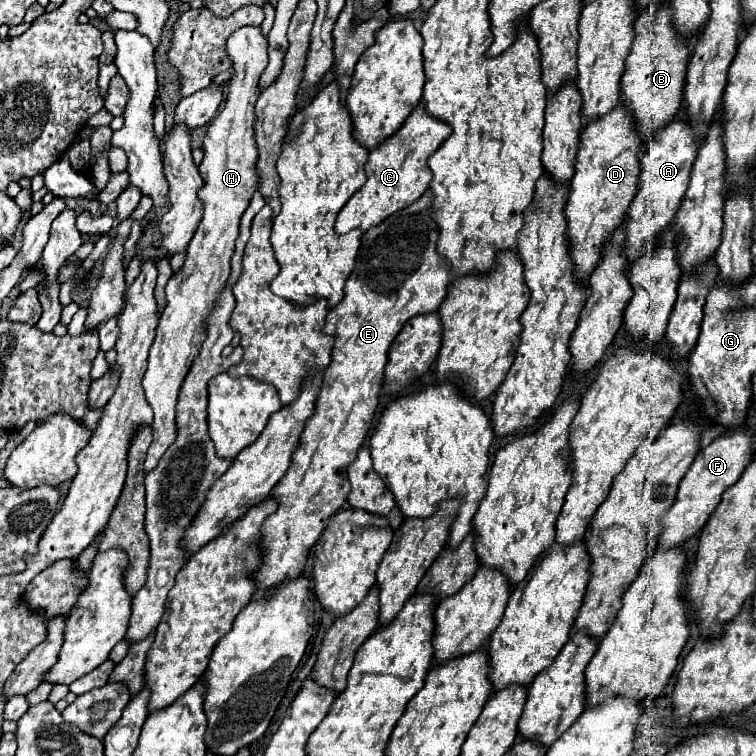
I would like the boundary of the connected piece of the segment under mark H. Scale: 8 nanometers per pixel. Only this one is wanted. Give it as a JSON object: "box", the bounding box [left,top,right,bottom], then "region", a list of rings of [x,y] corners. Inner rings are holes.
{"box":[143,27,267,475],"region":[[[241,27],[241,31],[237,31],[237,35],[233,35],[233,39],[229,39],[227,51],[229,51],[229,57],[233,59],[235,75],[231,77],[231,81],[227,85],[225,107],[221,109],[221,113],[217,113],[217,117],[211,121],[211,125],[207,129],[205,143],[203,143],[205,157],[203,157],[203,163],[199,165],[199,171],[205,175],[205,183],[207,183],[199,193],[199,199],[203,201],[203,217],[201,217],[201,223],[199,223],[199,227],[197,227],[197,231],[195,231],[195,235],[187,247],[187,257],[185,257],[183,267],[177,273],[173,273],[173,277],[169,279],[169,283],[165,287],[167,307],[159,317],[157,337],[155,337],[153,347],[151,347],[149,367],[147,367],[145,377],[143,377],[145,397],[147,397],[147,403],[151,405],[151,409],[155,413],[153,443],[151,443],[147,457],[145,457],[145,463],[143,463],[145,475],[157,467],[165,449],[175,441],[175,435],[177,435],[175,405],[177,405],[179,389],[185,381],[185,375],[189,373],[189,367],[193,365],[193,359],[197,355],[197,347],[201,345],[201,339],[205,337],[205,335],[201,335],[201,315],[205,315],[205,311],[209,311],[209,303],[213,303],[213,299],[221,293],[221,287],[229,279],[233,245],[235,245],[235,239],[239,235],[239,219],[241,219],[243,211],[247,209],[247,205],[255,193],[255,187],[257,187],[257,173],[255,173],[257,147],[253,147],[253,103],[259,97],[257,79],[259,79],[259,75],[267,63],[267,39],[261,35],[259,27]]]}

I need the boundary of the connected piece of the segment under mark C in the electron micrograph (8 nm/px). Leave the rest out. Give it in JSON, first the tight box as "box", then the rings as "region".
{"box":[335,103,451,235],"region":[[[419,103],[409,115],[409,121],[405,121],[403,127],[393,137],[385,139],[377,149],[369,153],[369,159],[365,163],[367,183],[349,199],[349,203],[337,215],[335,223],[337,235],[345,235],[351,229],[367,231],[385,221],[389,215],[415,203],[425,193],[431,181],[431,169],[427,167],[427,159],[431,153],[439,149],[439,145],[449,135],[451,135],[449,125],[431,117],[425,111],[425,105]]]}

